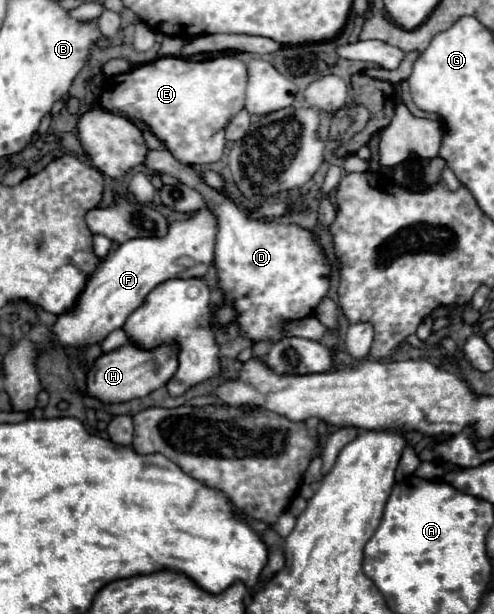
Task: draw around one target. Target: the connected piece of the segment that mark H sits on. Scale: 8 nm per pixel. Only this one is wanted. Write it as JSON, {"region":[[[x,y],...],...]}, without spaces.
{"region":[[[129,343],[115,351],[103,353],[87,373],[89,395],[101,399],[103,403],[117,403],[145,397],[151,391],[165,387],[169,379],[173,379],[173,375],[177,373],[177,351],[179,347],[175,343],[161,343],[161,347],[153,349],[143,349]]]}

